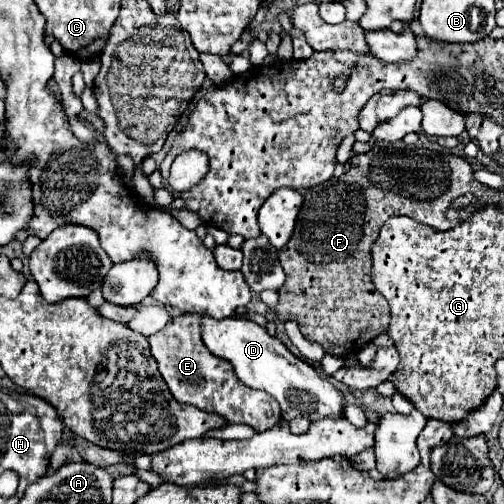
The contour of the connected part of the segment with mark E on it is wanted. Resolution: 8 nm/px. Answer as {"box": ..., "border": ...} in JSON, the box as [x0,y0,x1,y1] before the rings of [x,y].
{"box":[148,313,280,433],"border":[[[182,313],[166,325],[166,329],[148,337],[152,357],[164,377],[170,393],[178,403],[194,405],[206,413],[216,413],[228,423],[242,423],[256,433],[272,429],[280,421],[280,407],[266,391],[254,391],[238,381],[232,365],[214,357],[200,339],[200,317],[196,313]]]}

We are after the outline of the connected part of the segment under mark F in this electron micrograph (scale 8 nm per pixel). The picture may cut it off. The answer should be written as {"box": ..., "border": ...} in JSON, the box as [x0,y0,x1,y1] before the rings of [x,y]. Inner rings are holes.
{"box":[274,145,482,357],"border":[[[374,145],[368,153],[352,155],[350,169],[344,175],[340,175],[338,179],[330,177],[326,185],[316,185],[314,189],[308,189],[308,193],[304,195],[294,237],[290,237],[286,249],[280,251],[280,263],[286,273],[286,281],[278,289],[280,301],[274,307],[276,319],[280,323],[290,319],[298,321],[302,335],[308,341],[318,343],[330,355],[350,357],[358,353],[360,347],[374,341],[380,333],[386,333],[390,323],[388,301],[376,291],[370,279],[370,249],[380,233],[382,223],[386,223],[392,215],[408,215],[414,221],[420,221],[422,225],[428,225],[436,231],[448,231],[460,225],[468,215],[472,215],[472,211],[448,209],[450,201],[468,193],[476,197],[478,185],[482,183],[474,179],[472,165],[466,159],[456,157],[452,153],[438,153],[416,147],[394,149]]]}

